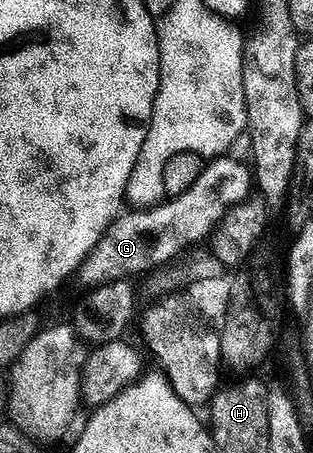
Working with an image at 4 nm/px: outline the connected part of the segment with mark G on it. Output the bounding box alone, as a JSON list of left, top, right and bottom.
[79,154,251,286]

